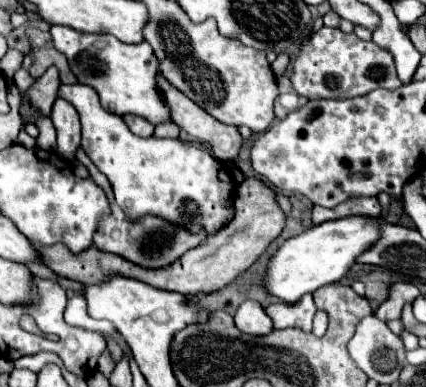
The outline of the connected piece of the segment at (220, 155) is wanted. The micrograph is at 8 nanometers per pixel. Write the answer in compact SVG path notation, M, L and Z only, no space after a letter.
M161 74L157 76L157 84L165 102L171 108L171 120L181 130L185 130L193 138L199 138L201 142L211 144L213 156L221 162L229 162L237 158L243 144L239 128L209 118L209 114L205 114L205 110L201 110L195 102L189 102L185 94L173 90L173 86L169 86L169 82L165 82Z

